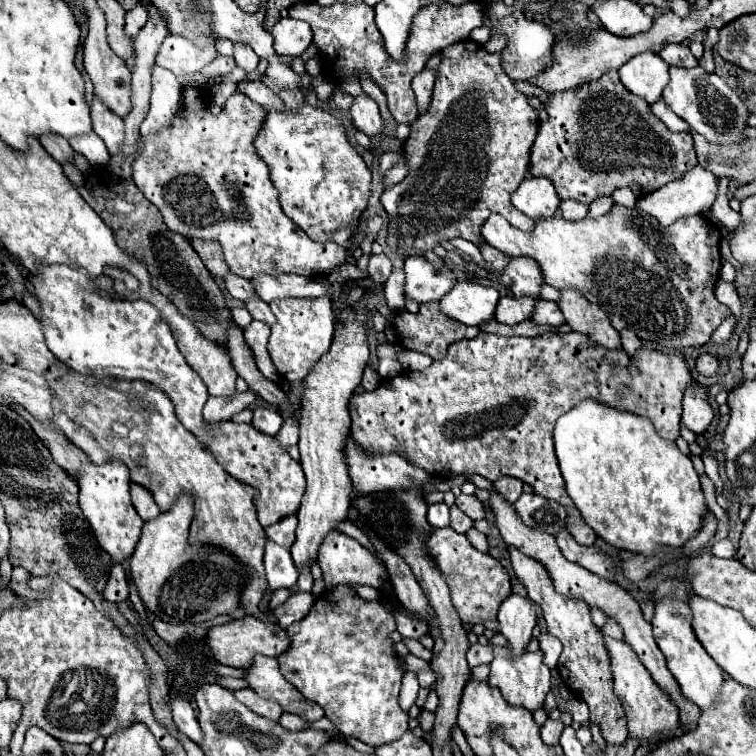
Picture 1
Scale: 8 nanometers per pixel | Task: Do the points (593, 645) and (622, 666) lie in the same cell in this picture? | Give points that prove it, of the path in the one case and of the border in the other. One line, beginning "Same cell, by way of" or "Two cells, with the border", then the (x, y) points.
Two cells, with the border (603, 636), (613, 671), (613, 690), (616, 697), (620, 699), (627, 719), (628, 738)

